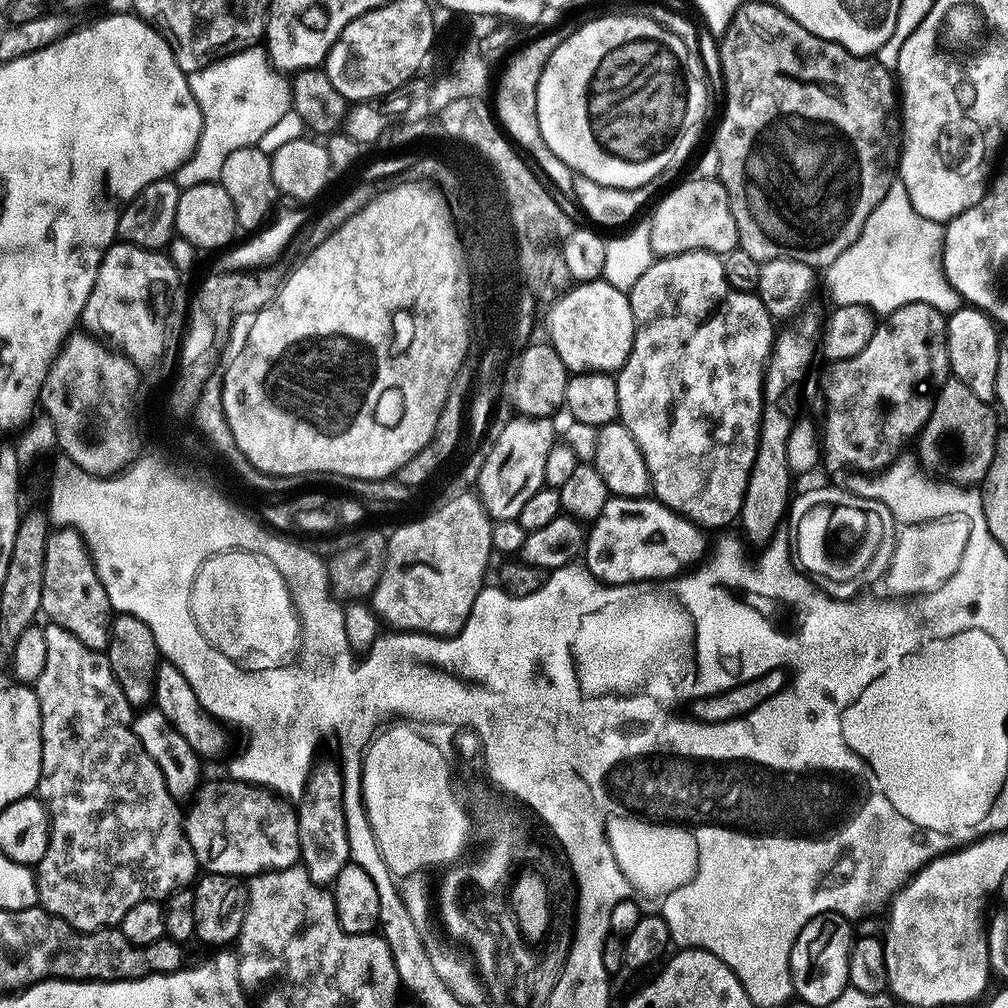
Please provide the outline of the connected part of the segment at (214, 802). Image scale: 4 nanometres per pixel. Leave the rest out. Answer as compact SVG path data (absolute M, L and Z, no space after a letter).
M232 782L221 788L205 783L197 791L190 807L187 809L184 822L184 833L188 835L190 846L196 855L196 863L205 873L218 876L248 878L257 870L269 867L268 860L280 860L283 856L295 853L300 847L299 818L297 809L284 796L277 794L271 788L259 784Z

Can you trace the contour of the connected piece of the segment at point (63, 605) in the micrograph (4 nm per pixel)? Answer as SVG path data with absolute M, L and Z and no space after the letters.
M72 529L56 530L49 535L40 606L51 623L70 630L78 642L90 646L95 652L107 649L108 639L112 637L114 609L83 541Z

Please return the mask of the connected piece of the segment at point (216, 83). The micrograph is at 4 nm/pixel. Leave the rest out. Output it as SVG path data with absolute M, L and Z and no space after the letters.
M260 46L244 48L223 60L215 60L202 70L187 73L187 77L202 114L202 134L191 158L174 173L181 190L219 181L222 162L226 162L234 150L259 145L262 134L292 107L289 77L272 64L267 51Z

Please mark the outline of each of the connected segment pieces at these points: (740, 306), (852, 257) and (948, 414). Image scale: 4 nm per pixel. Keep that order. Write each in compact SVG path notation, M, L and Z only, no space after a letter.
M683 252L677 256L661 256L653 259L646 274L642 274L642 278L638 278L638 282L634 282L634 286L629 288L627 293L636 333L626 362L620 367L619 372L615 373L620 407L619 423L628 427L634 442L638 444L648 476L652 480L651 491L655 499L665 504L676 515L691 520L704 530L724 528L727 524L735 525L742 510L760 437L760 411L764 405L764 366L768 361L774 338L774 327L772 328L774 318L768 313L766 306L762 306L755 292L739 292L728 287L726 274L722 270L722 259L714 252Z
M892 184L890 190L886 190L886 198L882 198L882 202L874 206L870 218L866 218L862 234L858 234L856 241L826 270L835 303L861 304L877 314L887 314L914 302L932 304L945 314L957 312L962 307L962 298L949 282L944 269L944 230L941 221L922 218L922 214L914 210L914 202L910 202L904 184Z
M955 378L944 381L944 385L936 391L936 401L932 407L930 418L918 436L920 456L937 472L932 471L937 477L961 486L976 486L984 479L986 470L990 466L990 458L994 454L994 442L998 431L996 416L992 411L994 411L993 405L982 402L982 398L975 396L966 387L966 382Z

